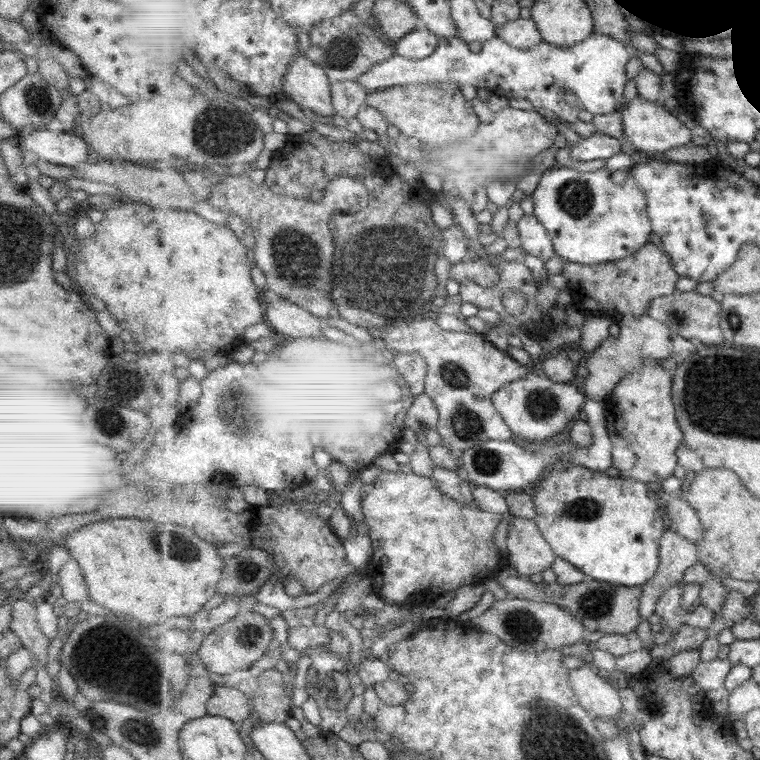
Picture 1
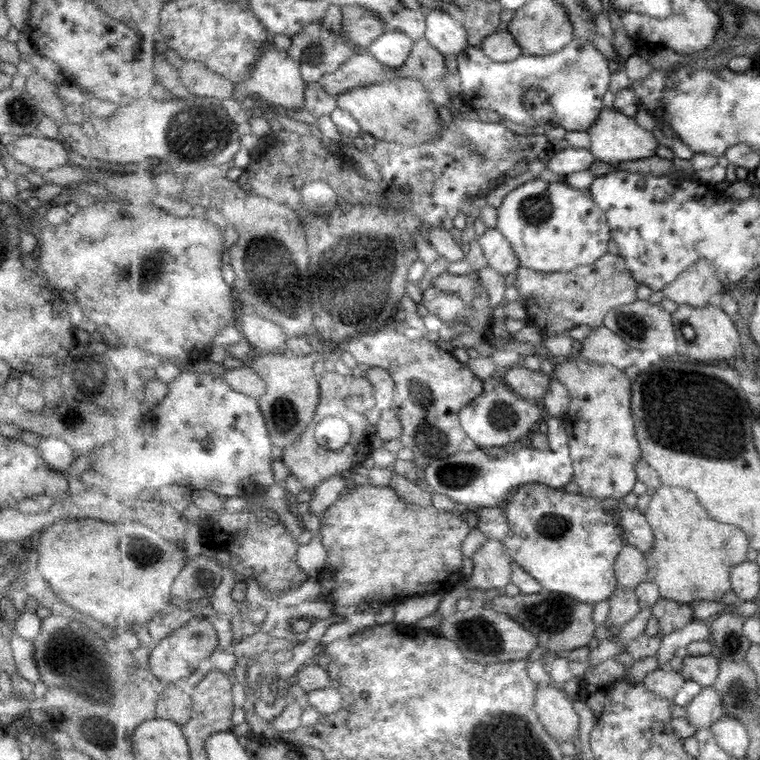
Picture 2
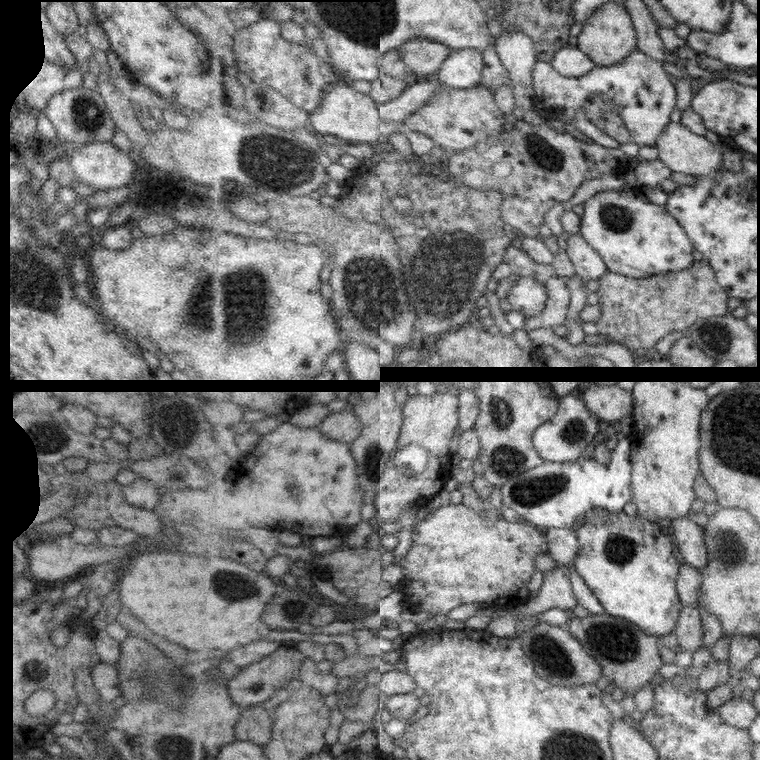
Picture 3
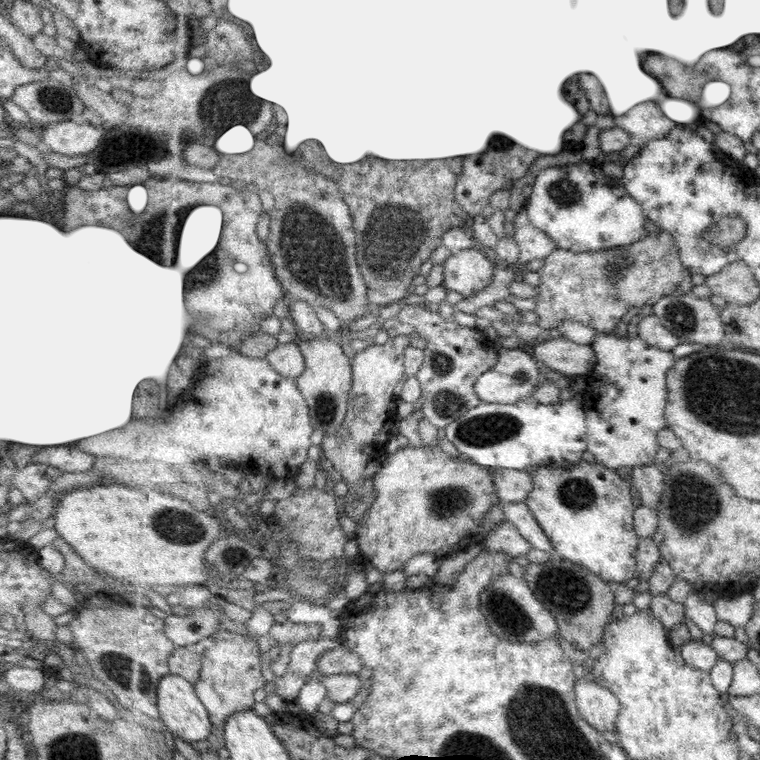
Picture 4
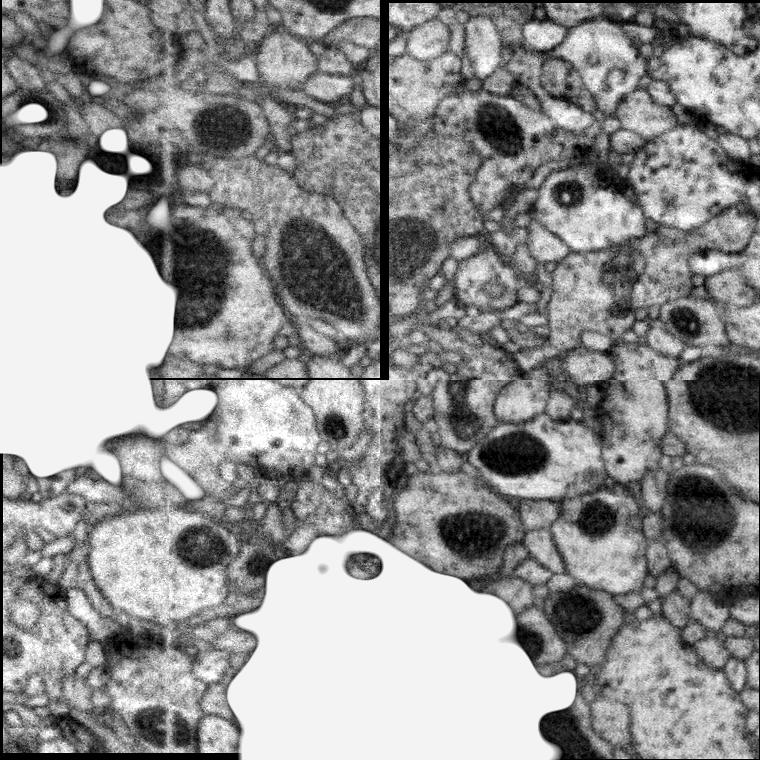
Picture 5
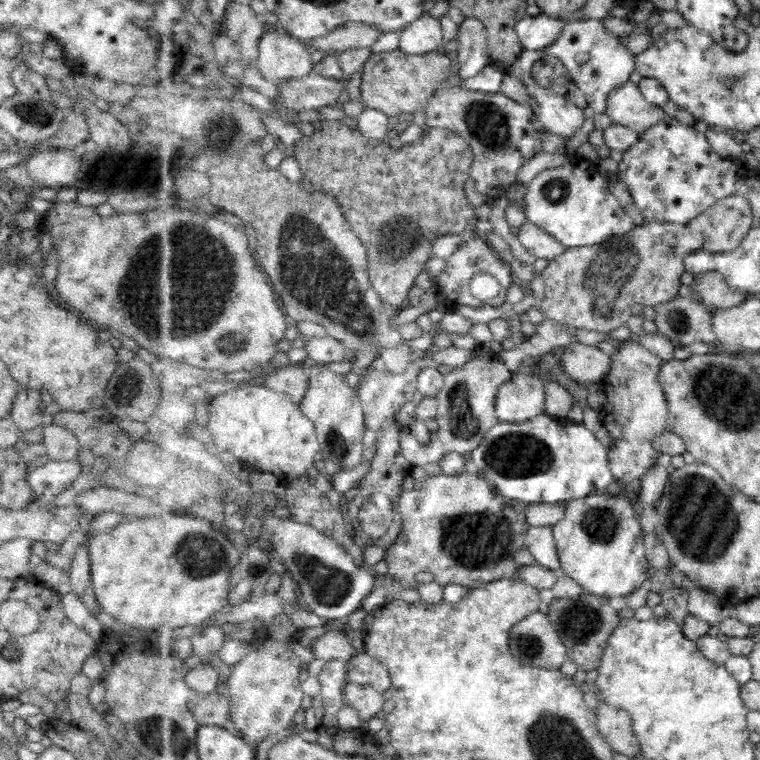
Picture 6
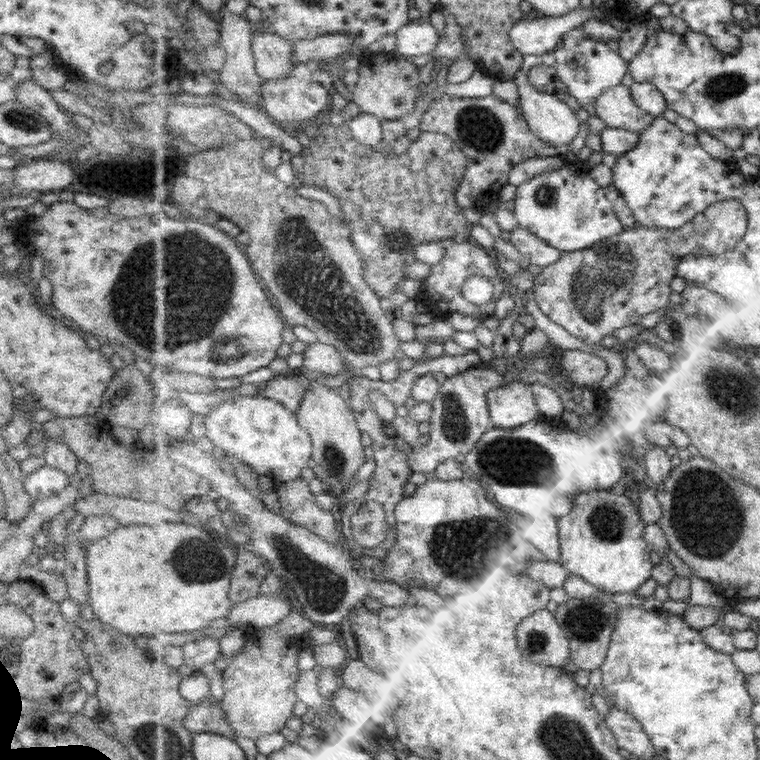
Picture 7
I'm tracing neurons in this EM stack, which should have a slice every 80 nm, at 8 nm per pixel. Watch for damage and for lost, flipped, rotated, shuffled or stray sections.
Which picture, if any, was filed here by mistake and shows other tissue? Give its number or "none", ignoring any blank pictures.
none

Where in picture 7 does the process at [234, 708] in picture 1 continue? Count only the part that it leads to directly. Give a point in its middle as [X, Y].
[209, 716]

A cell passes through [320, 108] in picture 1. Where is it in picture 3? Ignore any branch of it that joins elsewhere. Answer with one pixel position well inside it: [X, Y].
[352, 118]

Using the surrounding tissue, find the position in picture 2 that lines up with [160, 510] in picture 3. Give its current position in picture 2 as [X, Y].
[70, 473]

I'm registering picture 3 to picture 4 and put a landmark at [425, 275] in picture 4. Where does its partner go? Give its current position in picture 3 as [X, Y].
[485, 295]

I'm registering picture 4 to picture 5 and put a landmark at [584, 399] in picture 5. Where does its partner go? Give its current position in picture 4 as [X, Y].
[572, 385]

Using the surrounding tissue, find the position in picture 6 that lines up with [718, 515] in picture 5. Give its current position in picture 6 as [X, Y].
[719, 516]

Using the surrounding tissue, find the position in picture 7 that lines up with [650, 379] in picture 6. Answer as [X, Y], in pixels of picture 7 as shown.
[647, 387]

